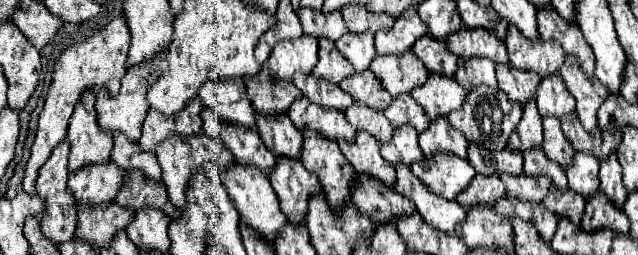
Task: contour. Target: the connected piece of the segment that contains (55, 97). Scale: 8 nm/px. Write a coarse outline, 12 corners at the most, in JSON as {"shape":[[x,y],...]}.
{"shape":[[117,16],[61,52],[23,190],[65,140],[83,90],[119,92],[129,26]]}

